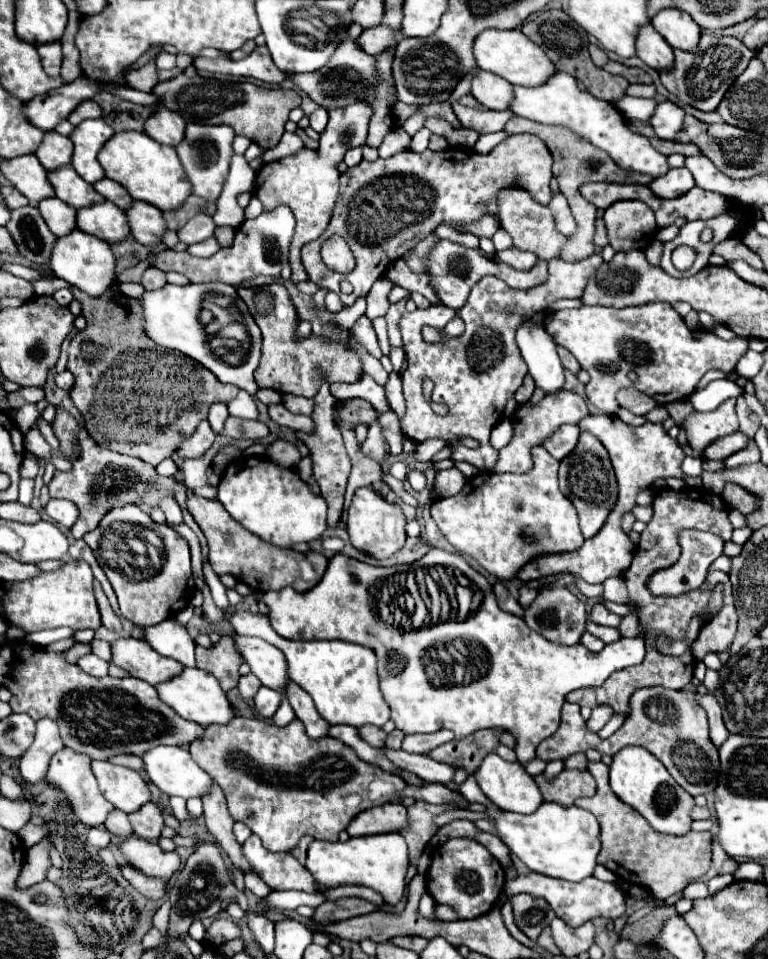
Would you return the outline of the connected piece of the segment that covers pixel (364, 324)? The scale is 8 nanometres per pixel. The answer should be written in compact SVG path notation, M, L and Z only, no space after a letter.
M362 316L362 318L358 320L358 324L354 324L352 332L354 332L354 338L356 338L360 344L364 344L366 350L368 350L372 356L382 358L382 354L380 354L380 346L378 346L378 340L376 340L376 334L374 334L372 320L370 320L370 318Z

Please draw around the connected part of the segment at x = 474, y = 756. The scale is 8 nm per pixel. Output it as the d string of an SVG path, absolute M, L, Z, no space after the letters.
M494 728L478 730L478 732L474 732L474 734L466 736L466 738L446 742L446 744L434 748L426 756L430 756L436 762L454 766L454 770L464 768L466 774L470 776L470 774L476 772L482 758L496 750L496 746L500 744L498 734L500 734L500 730L494 730Z

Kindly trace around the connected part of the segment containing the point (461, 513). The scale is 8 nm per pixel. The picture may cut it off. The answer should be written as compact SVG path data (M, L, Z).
M542 446L532 448L534 468L526 474L478 474L474 476L465 490L450 498L440 498L430 506L432 518L438 524L446 540L462 554L472 556L478 564L498 578L514 578L516 572L530 560L542 554L556 554L578 550L584 536L578 528L578 514L570 500L559 490L558 469L560 462L552 458Z

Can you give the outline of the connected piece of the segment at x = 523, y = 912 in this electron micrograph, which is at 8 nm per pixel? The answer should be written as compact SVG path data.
M530 894L514 896L512 904L518 928L532 940L536 940L540 932L550 924L550 920L556 916L544 898L536 898Z

